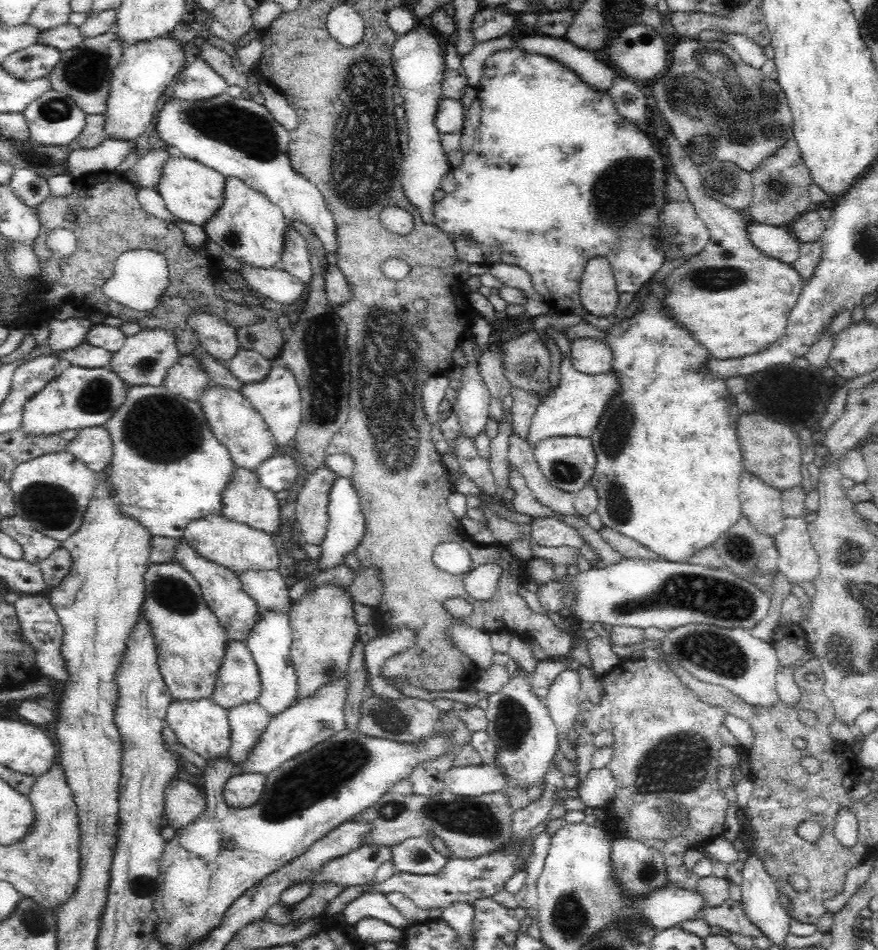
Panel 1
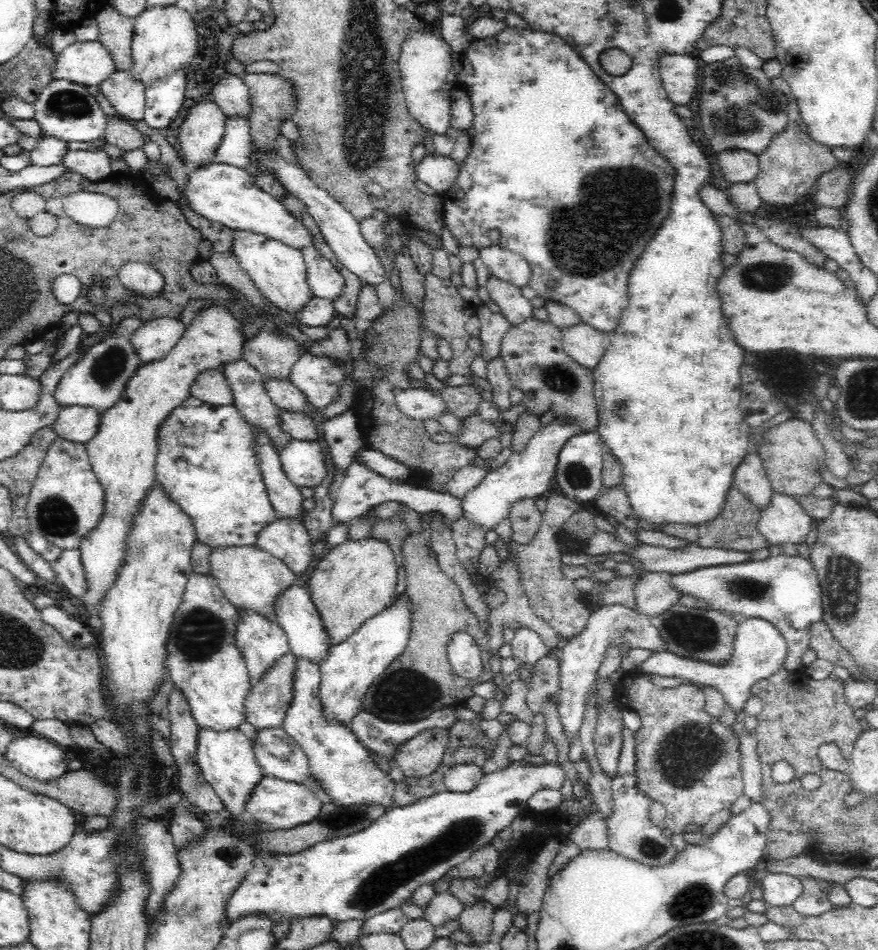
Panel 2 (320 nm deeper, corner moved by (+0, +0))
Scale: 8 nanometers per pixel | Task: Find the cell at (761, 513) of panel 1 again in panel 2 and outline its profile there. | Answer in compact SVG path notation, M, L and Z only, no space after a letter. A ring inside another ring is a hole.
M754 450L749 452L736 468L733 486L759 511L766 510L772 502L774 491L766 476L761 458Z

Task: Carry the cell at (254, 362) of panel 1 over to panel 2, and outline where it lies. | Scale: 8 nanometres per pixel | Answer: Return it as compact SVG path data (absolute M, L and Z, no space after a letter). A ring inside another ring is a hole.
M263 378L263 386L264 389L266 389L266 393L268 393L268 397L272 400L272 403L280 409L300 411L306 415L314 412L313 408L305 406L304 395L289 382L289 379Z

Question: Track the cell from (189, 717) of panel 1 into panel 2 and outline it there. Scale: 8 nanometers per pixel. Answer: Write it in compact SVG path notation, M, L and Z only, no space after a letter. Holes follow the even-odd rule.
M199 727L197 742L197 764L204 778L211 784L217 797L222 800L233 818L244 817L246 800L256 783L264 776L252 753L251 740L240 728L212 730L208 727Z

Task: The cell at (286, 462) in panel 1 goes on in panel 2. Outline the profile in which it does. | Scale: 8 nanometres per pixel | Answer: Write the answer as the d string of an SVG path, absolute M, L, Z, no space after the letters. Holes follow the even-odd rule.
M288 439L279 450L284 474L298 487L318 486L327 476L327 464L318 441Z

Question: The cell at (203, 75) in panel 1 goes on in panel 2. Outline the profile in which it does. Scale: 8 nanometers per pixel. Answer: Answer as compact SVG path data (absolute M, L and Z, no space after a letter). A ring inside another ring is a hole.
M210 92L196 98L188 108L178 136L189 167L212 163L215 146L222 140L225 117Z

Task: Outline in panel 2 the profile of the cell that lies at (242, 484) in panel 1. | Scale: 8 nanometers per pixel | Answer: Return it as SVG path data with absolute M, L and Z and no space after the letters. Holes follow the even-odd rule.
M281 515L261 526L256 544L283 560L298 576L312 560L312 541L301 518Z

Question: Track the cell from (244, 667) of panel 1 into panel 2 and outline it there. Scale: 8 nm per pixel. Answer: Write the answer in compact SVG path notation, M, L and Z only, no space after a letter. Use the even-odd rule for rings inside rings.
M288 652L277 658L257 678L251 680L243 700L243 720L254 729L262 727L280 728L282 717L291 699L292 675L295 669L295 656Z

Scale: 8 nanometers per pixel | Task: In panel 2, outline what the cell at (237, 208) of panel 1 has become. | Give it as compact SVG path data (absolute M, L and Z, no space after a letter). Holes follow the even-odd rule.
M233 230L231 240L232 255L236 257L240 269L252 279L262 296L282 311L296 317L300 308L308 302L310 297L313 297L306 281L306 266L301 250L268 238L264 234L245 230Z

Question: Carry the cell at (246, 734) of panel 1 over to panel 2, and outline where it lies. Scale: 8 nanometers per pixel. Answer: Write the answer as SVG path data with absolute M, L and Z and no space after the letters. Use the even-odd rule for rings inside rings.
M262 727L256 730L256 736L254 736L254 740L251 740L252 753L256 757L257 766L260 767L262 773L265 776L303 784L312 773L302 748L281 727Z

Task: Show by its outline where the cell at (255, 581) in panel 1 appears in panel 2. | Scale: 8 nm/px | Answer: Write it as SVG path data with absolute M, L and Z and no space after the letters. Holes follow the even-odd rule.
M292 583L286 587L273 602L274 620L284 631L287 638L290 652L295 657L308 658L316 664L325 657L330 646L327 644L327 636L319 617L318 609L312 602L309 590L306 587Z

